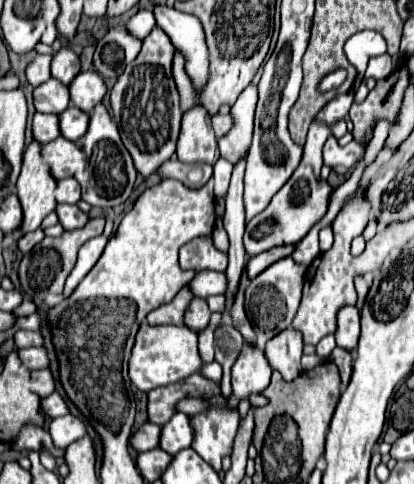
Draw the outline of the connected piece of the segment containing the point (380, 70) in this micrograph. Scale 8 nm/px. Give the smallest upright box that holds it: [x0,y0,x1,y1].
[366,54,394,80]

